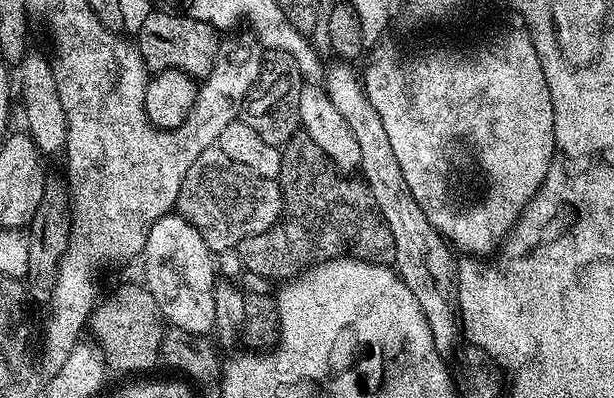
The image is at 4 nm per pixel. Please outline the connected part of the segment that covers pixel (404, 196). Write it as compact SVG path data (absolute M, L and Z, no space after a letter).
M335 70L332 74L330 71L325 78L325 88L337 112L345 116L345 124L349 124L353 137L357 139L357 149L361 152L359 170L363 174L362 181L371 195L375 209L387 222L393 236L394 269L409 288L409 292L417 296L417 304L421 304L421 312L425 312L429 332L433 332L435 346L441 352L447 352L447 349L450 351L456 345L454 342L461 338L459 300L455 292L456 255L452 247L433 228L433 224L429 224L417 200L413 200L409 184L405 184L405 176L401 176L397 156L393 156L389 136L381 124L381 116L377 116L377 108L369 104L360 79L356 75L354 78L347 70Z

